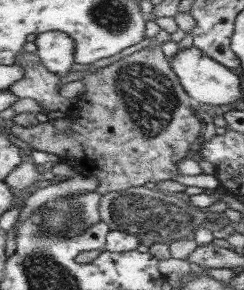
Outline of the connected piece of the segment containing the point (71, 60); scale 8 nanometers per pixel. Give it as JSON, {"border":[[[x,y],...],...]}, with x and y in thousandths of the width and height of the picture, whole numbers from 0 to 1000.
{"border":[[[213,103],[156,117],[135,148],[168,217],[217,252],[270,259],[316,221],[311,138],[270,110]]]}

